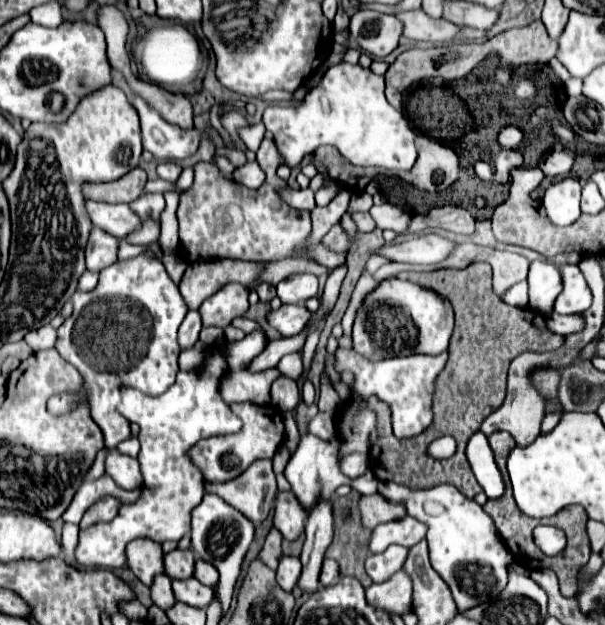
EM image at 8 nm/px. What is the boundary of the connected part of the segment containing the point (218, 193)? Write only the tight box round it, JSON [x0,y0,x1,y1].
[178,137,348,266]

